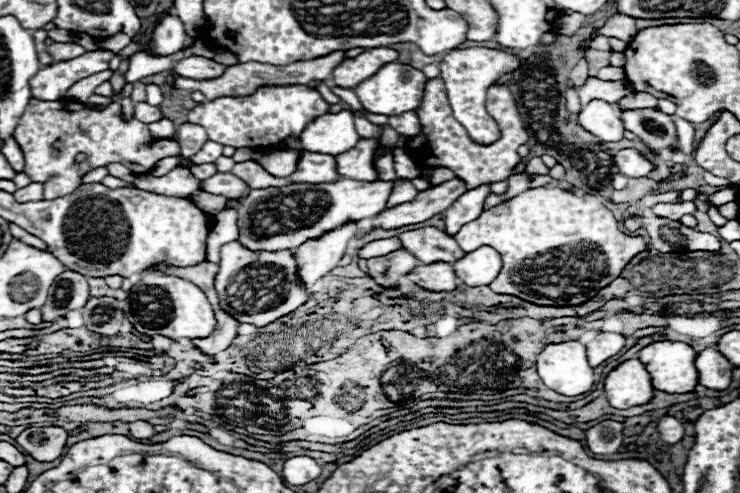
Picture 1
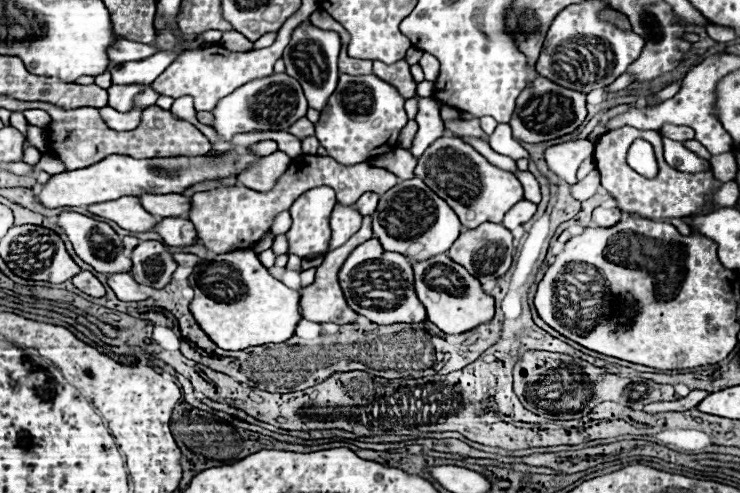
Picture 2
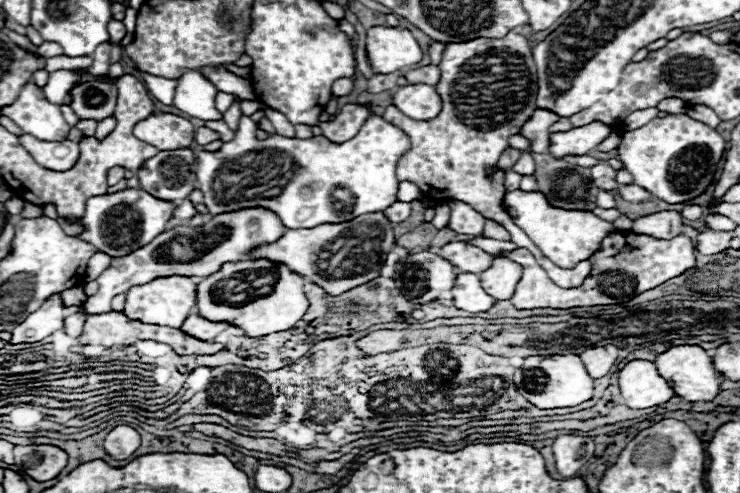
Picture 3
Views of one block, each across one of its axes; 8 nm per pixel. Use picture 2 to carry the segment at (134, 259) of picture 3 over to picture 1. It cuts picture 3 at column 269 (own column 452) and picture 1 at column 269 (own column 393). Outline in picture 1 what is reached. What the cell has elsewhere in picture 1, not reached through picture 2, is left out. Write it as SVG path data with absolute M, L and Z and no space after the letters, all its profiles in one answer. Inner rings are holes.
M340 178L336 184L290 184L284 188L252 190L238 208L238 242L252 250L296 250L306 240L318 238L348 220L362 220L384 212L392 190L394 180L360 182L350 178Z

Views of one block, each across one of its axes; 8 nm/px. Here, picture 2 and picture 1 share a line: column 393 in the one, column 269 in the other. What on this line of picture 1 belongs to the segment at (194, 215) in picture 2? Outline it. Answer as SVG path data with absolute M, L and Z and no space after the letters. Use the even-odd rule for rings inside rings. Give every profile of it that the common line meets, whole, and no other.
M240 162L232 168L232 174L236 174L238 178L246 180L246 184L250 188L256 188L256 190L262 190L262 188L280 188L280 186L288 186L292 184L290 178L276 178L272 174L268 174L258 162Z

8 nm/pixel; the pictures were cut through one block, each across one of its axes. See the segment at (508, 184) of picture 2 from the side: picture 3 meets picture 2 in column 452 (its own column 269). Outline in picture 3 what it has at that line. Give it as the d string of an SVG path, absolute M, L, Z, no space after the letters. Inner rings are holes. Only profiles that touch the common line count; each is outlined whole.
M372 114L362 124L360 132L344 144L334 144L324 136L312 136L308 140L300 140L274 134L266 140L258 140L254 132L256 132L256 122L252 122L250 116L242 116L240 128L232 142L226 142L216 152L201 151L197 154L196 178L204 194L204 204L212 216L232 210L262 206L276 212L286 228L314 228L318 224L348 222L368 212L382 212L396 202L396 192L400 184L396 178L396 162L410 148L410 142L404 132L400 132L396 126L388 124L380 116Z

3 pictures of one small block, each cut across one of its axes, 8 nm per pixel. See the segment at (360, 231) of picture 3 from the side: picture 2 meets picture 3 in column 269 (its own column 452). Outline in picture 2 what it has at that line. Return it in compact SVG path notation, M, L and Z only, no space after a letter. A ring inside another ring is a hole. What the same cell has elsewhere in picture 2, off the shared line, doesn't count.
M480 224L478 228L464 230L450 248L450 258L454 262L462 264L480 282L488 282L488 280L494 280L494 278L502 276L502 274L496 274L496 272L498 272L502 260L512 260L512 254L514 254L512 234L502 224Z

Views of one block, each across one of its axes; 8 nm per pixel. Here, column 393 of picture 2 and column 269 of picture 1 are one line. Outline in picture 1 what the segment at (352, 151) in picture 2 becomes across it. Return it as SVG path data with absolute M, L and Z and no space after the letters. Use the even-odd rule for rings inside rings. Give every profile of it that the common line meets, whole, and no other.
M294 84L294 86L260 86L250 96L220 96L216 100L200 102L188 112L188 122L204 126L210 140L234 148L252 150L278 150L288 136L300 138L308 124L318 116L328 114L330 104L318 90Z

